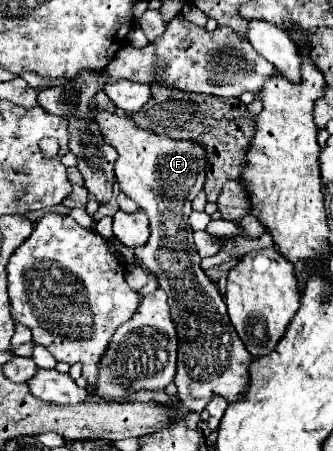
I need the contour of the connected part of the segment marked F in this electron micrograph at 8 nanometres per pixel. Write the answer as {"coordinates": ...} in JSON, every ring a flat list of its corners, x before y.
{"coordinates":[[93,110,91,120,99,126,101,138,119,154,115,176,121,190,129,198,135,198,147,212,145,214,141,208,135,212,117,210,113,216,113,234,123,246,135,248,135,258,149,266,157,276,159,286,169,296,171,318,179,336,175,386,179,390,181,406,199,414,215,396,225,398,229,404,239,402,249,388,249,362,253,356,237,336,217,286,199,268,201,258,189,226,191,200,205,184,207,158,203,146,193,140,173,140,165,134,153,134,139,128,133,118,125,114,119,116,117,112]]}

